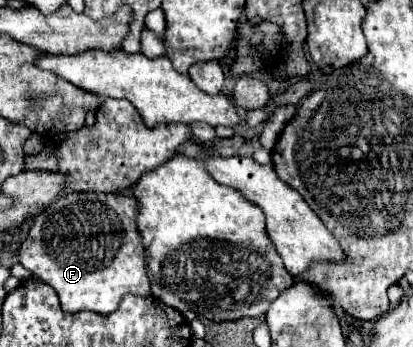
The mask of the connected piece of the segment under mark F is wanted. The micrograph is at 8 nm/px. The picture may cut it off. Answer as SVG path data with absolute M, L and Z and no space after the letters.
M63 192L55 202L43 208L33 220L29 238L19 250L19 262L37 278L49 284L61 300L65 312L101 312L109 314L119 308L123 296L149 296L151 286L145 270L145 248L137 230L139 214L137 198L129 194L97 194L97 192Z

